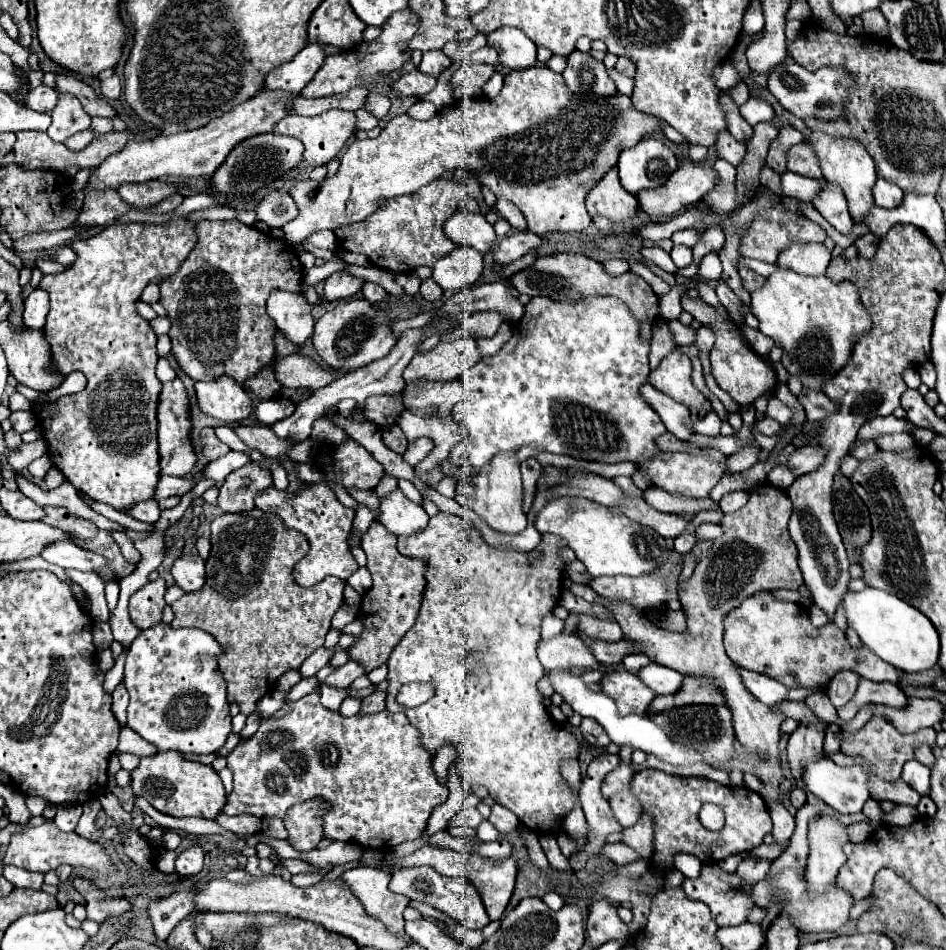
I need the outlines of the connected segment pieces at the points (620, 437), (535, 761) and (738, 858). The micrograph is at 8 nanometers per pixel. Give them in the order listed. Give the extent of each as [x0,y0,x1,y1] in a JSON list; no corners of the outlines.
[[450,295,666,467],[386,513,580,833],[718,851,750,873]]

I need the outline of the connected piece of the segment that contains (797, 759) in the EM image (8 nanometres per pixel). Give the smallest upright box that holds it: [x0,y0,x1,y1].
[788,721,828,789]

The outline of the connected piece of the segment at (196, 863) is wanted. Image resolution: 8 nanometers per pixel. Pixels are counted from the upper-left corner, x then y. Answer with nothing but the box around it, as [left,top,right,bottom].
[176,845,204,877]

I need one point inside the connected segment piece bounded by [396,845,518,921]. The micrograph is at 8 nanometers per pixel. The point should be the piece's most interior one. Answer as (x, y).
(495, 880)

